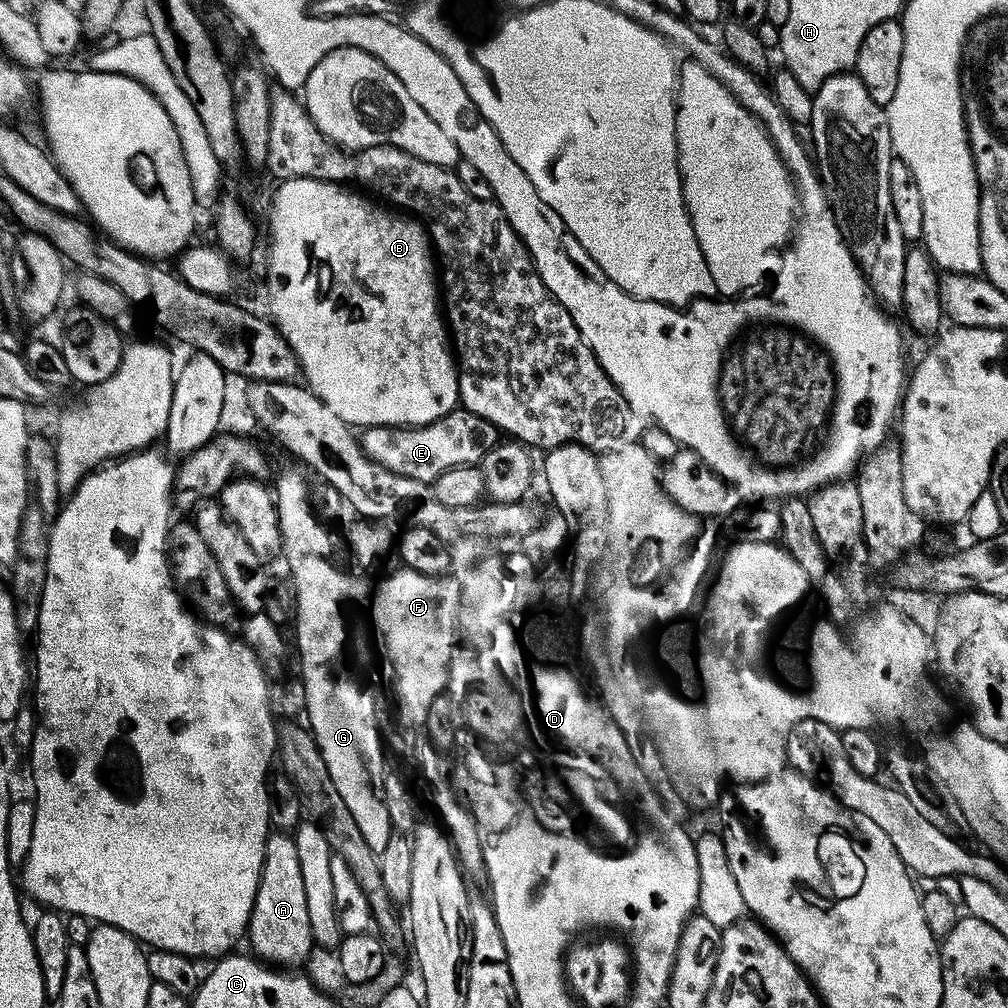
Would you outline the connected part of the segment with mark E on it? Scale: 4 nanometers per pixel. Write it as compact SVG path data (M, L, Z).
M460 406L447 412L429 424L419 426L389 426L377 424L363 429L359 437L360 447L378 466L386 466L394 474L414 478L418 482L431 485L446 470L460 468L464 464L479 465L484 456L498 443L498 429L490 420L469 412Z

